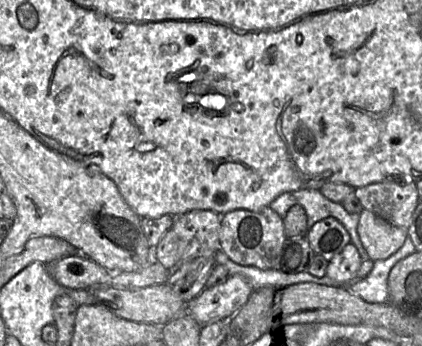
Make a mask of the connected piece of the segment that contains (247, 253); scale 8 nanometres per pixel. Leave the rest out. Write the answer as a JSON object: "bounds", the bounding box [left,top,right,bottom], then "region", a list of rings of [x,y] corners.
{"bounds":[220,206,287,269],"region":[[[269,206],[257,211],[237,209],[221,215],[220,249],[239,265],[258,269],[280,268],[287,238],[283,219]]]}

